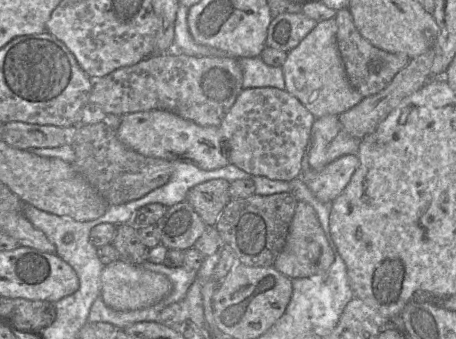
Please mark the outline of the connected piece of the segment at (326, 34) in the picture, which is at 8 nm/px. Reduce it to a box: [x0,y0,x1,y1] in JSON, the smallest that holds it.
[282,18,364,119]

